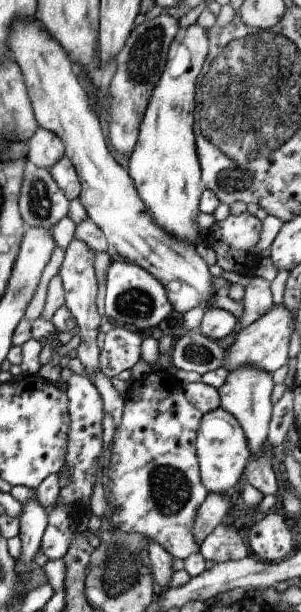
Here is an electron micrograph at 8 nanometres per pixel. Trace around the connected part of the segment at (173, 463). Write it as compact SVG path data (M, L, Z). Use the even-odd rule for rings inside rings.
M153 370L151 373L143 375L139 380L134 379L130 383L129 388L125 391L123 399L125 401L125 405L122 423L120 423L120 428L116 429L117 433L114 435L113 441L110 444L105 466L105 471L108 473L110 478L108 485L110 487L110 491L112 491L112 497L110 501L108 501L108 505L112 505L115 511L112 515L112 521L124 533L137 533L144 538L150 538L151 540L157 541L160 545L164 546L164 549L168 550L168 553L170 553L173 558L184 560L187 557L190 557L190 555L194 555L194 553L198 553L200 551L201 543L193 534L193 527L195 525L198 508L202 505L202 503L204 503L208 492L201 480L197 449L195 446L197 431L200 427L203 413L198 411L198 409L196 409L186 399L184 386L180 383L180 381L178 381L176 376L168 372L168 370Z

